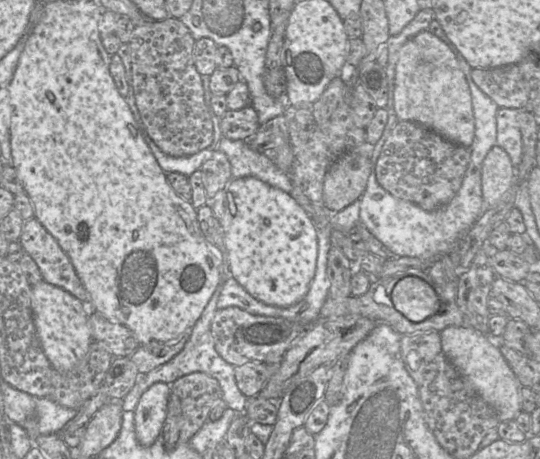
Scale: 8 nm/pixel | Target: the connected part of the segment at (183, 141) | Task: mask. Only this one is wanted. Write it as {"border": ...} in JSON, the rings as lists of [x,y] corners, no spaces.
{"border":[[[169,16],[164,20],[135,22],[129,41],[131,71],[136,106],[148,135],[165,154],[183,157],[196,154],[209,147],[213,140],[213,123],[205,104],[201,75],[193,60],[195,40],[180,19]]]}

